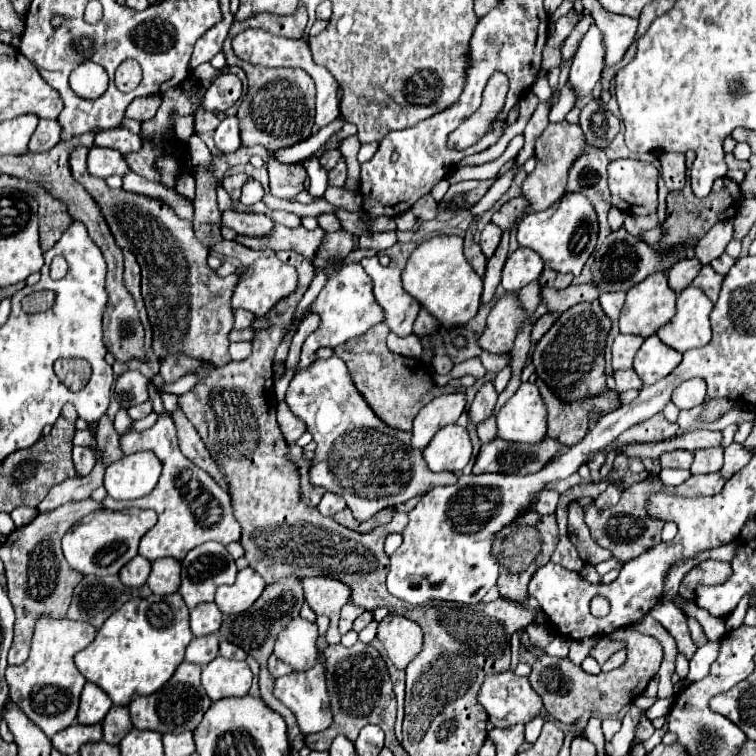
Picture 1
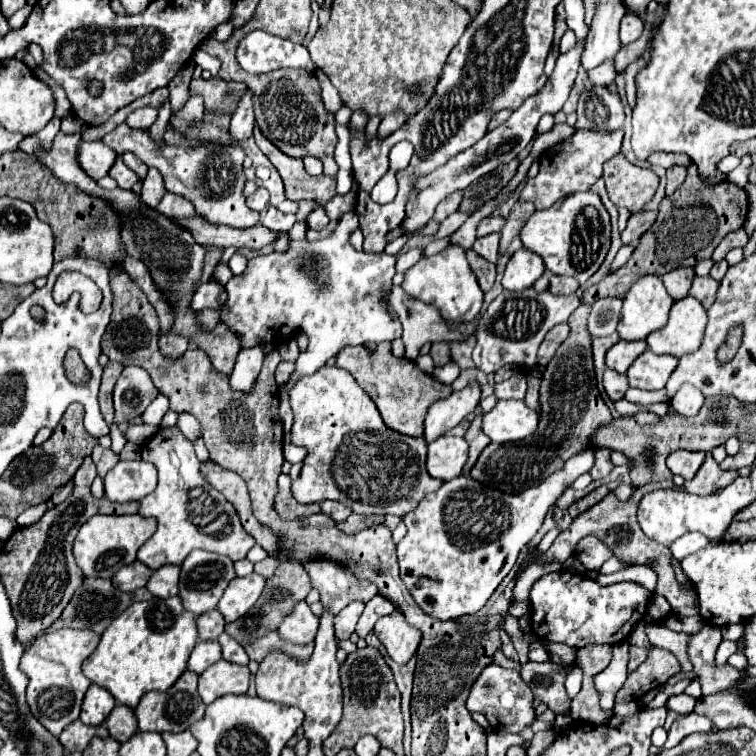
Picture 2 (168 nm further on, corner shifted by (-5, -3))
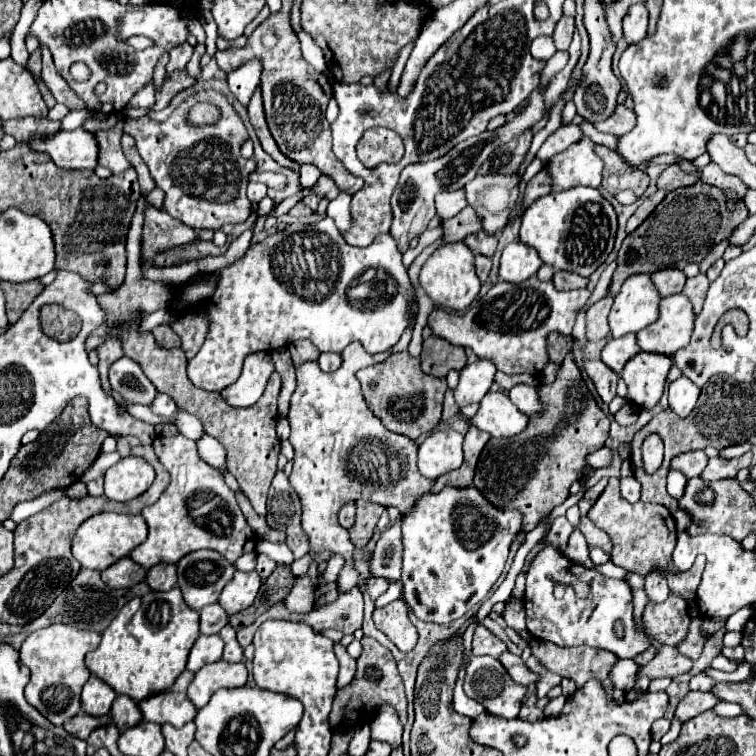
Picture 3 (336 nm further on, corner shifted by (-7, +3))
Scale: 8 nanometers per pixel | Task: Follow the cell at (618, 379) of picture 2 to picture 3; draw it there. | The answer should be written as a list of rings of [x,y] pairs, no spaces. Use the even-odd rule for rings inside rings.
[[[584,360],[584,370],[586,370],[586,376],[594,382],[602,402],[610,404],[610,400],[616,396],[618,376],[612,370],[608,370],[606,364],[602,364],[602,360]]]

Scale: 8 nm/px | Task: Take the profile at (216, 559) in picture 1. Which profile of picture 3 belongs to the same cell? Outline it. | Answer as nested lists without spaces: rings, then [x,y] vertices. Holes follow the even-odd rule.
[[[198,550],[198,552],[190,552],[186,554],[178,564],[178,588],[182,590],[184,602],[192,608],[192,610],[202,610],[208,604],[218,602],[218,596],[222,592],[222,588],[226,586],[228,580],[232,580],[234,574],[234,566],[216,550]]]

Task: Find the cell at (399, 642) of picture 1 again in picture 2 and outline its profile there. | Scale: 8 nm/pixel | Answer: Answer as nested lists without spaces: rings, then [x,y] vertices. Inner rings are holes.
[[[394,610],[390,616],[380,618],[374,626],[374,634],[386,646],[388,656],[396,664],[406,664],[416,654],[422,638],[420,630],[410,626],[398,610]]]

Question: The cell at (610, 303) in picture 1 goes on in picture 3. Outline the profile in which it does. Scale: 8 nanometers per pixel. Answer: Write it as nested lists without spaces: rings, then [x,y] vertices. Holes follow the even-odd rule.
[[[612,296],[602,298],[600,302],[596,302],[594,306],[588,308],[588,316],[586,316],[586,336],[588,340],[602,340],[608,336],[610,328],[608,328],[608,312],[612,308]]]

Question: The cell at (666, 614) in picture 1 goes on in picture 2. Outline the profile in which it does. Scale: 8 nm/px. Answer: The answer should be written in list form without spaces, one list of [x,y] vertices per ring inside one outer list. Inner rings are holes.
[[[706,624],[700,634],[690,636],[688,640],[688,656],[694,666],[694,674],[702,684],[702,694],[716,694],[720,690],[726,690],[736,682],[736,678],[742,678],[744,672],[736,670],[730,664],[716,666],[714,664],[714,654],[716,654],[716,642],[722,640],[720,628]]]

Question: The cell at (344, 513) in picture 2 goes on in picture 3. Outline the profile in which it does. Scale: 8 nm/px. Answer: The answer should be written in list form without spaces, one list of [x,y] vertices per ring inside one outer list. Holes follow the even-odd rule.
[[[350,502],[346,504],[340,514],[338,514],[338,520],[340,520],[340,526],[342,528],[352,528],[354,526],[354,520],[356,520],[356,506]]]

